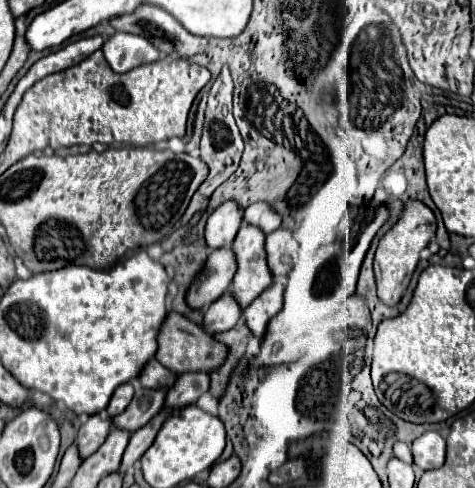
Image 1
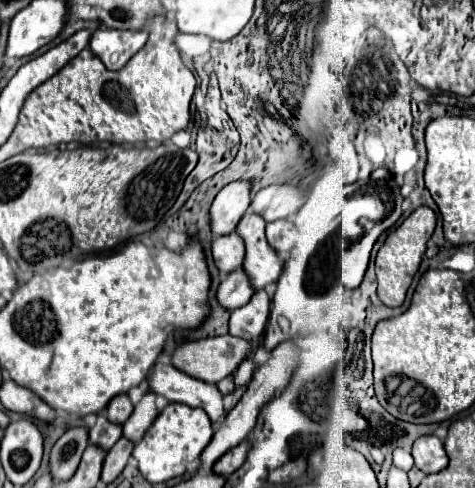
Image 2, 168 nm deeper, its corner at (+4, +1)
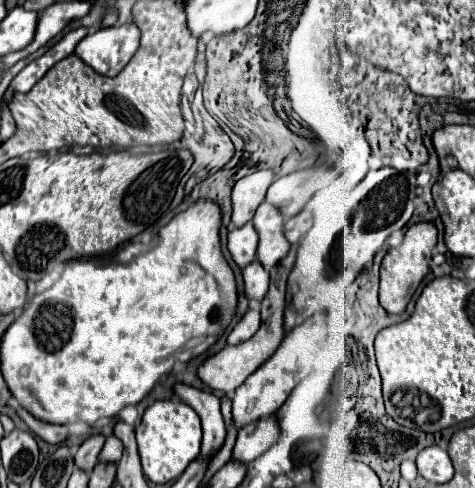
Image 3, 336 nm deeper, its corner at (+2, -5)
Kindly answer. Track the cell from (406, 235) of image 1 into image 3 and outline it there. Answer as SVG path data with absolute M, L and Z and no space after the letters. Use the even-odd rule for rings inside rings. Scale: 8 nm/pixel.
M417 222L405 232L405 240L399 248L387 252L381 262L381 286L379 286L379 302L389 314L401 314L409 304L413 290L421 284L421 280L429 272L431 252L437 244L437 228L431 222Z

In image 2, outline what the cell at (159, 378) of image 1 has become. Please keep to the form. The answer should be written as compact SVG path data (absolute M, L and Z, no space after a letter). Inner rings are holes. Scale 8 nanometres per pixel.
M157 362L147 382L149 382L151 392L161 394L171 402L181 402L193 408L203 408L213 422L225 414L223 396L215 384L195 380L179 372L171 364Z

